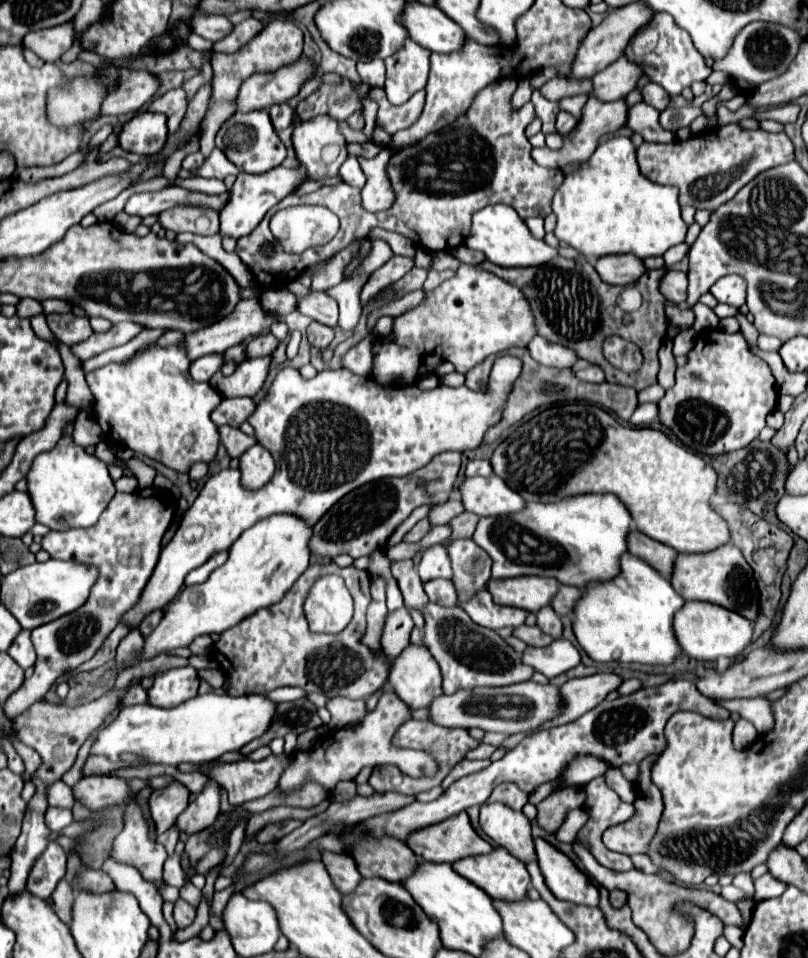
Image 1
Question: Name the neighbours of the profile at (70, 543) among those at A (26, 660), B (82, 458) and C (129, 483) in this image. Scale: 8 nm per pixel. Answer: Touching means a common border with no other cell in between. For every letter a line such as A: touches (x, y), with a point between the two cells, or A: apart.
A: touches (34, 647)
B: touches (91, 525)
C: touches (126, 492)

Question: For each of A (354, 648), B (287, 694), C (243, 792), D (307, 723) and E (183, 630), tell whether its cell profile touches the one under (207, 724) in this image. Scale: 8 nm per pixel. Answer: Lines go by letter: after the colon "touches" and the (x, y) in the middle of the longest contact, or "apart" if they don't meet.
A: touches (244, 694)
B: touches (271, 699)
C: touches (207, 761)
D: touches (263, 733)
E: apart

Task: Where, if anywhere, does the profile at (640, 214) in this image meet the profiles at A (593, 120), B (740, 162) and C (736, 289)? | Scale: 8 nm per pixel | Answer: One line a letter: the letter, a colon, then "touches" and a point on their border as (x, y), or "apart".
A: touches (593, 153)
B: touches (655, 181)
C: apart

